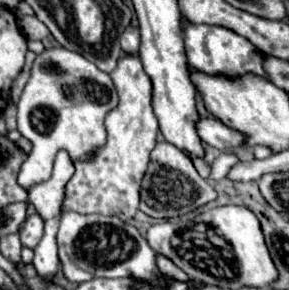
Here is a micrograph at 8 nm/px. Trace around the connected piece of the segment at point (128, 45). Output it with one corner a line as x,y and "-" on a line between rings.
127,26
125,32
121,34
121,48
127,54
135,54
139,50
139,28

